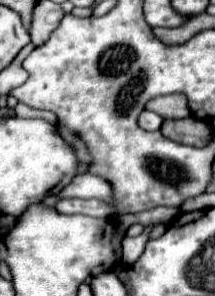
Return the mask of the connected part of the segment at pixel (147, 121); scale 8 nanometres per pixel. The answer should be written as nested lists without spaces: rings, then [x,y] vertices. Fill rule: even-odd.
[[[144,111],[138,121],[140,121],[140,127],[142,127],[142,129],[146,129],[146,131],[158,131],[164,119],[162,119],[160,115],[152,113],[152,111]]]

